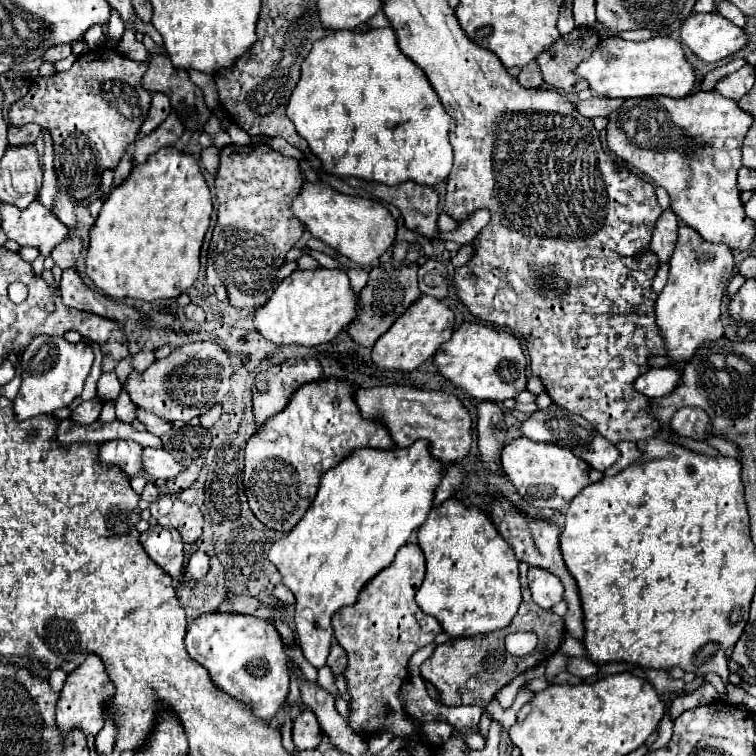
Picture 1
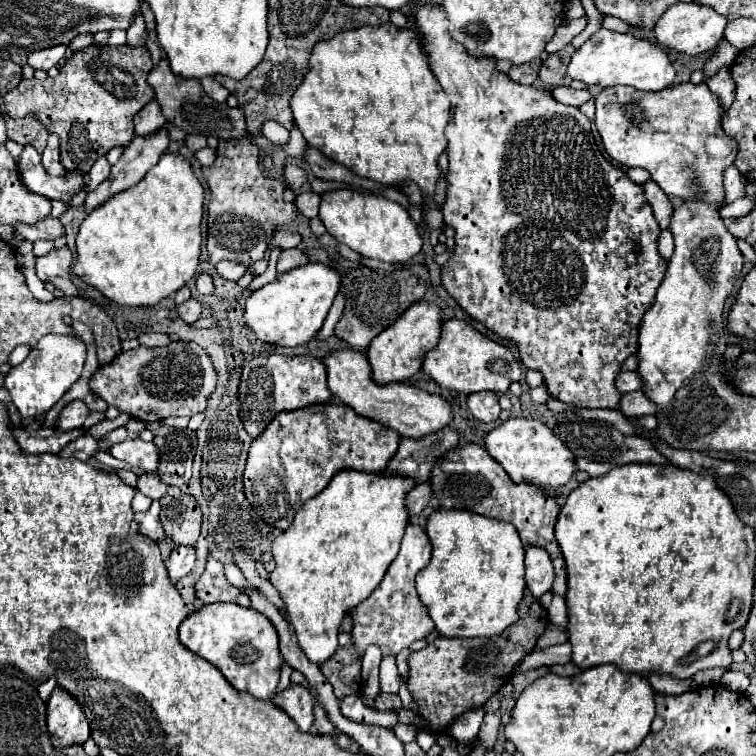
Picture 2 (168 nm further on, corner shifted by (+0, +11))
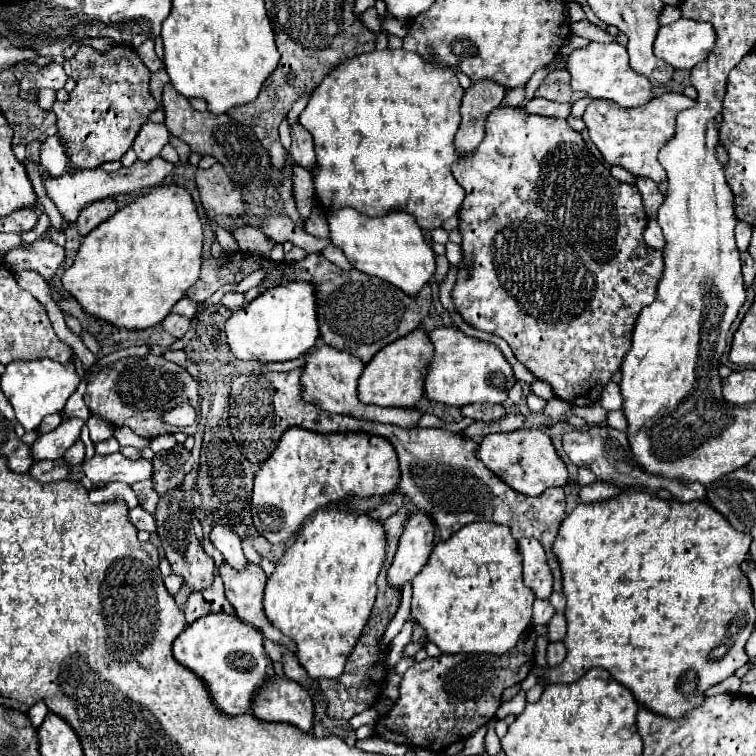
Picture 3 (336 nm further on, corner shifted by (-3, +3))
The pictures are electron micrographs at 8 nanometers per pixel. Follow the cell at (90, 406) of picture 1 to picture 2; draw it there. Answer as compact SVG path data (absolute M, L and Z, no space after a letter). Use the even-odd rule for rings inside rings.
M72 400L62 412L60 412L60 418L58 418L58 426L62 430L72 430L72 428L82 428L84 420L88 418L90 410L88 406L82 402L82 400Z

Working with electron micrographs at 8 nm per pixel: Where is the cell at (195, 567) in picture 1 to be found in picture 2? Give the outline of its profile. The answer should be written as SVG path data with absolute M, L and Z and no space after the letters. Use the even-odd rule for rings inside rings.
M178 546L172 550L166 568L168 568L168 576L172 582L176 582L178 578L186 576L196 562L196 548L188 548L188 546Z

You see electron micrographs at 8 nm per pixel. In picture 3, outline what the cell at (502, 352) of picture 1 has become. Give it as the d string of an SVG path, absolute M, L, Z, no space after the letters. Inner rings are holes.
M441 326L429 332L429 340L435 354L427 366L425 396L429 400L461 408L465 404L503 404L509 388L517 382L511 364L505 360L501 350L491 344L463 334L455 326Z

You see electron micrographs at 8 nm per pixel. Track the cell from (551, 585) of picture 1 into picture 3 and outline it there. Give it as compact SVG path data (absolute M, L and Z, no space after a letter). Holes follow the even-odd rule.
M519 538L517 548L521 552L523 582L535 592L537 598L549 598L553 592L553 576L547 566L543 546L535 538Z

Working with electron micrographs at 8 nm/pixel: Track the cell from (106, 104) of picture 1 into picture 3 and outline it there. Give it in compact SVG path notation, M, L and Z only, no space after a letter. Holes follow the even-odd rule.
M115 44L109 52L99 54L91 46L79 46L73 56L73 80L75 88L71 100L53 104L57 116L59 134L65 140L65 150L73 168L97 168L103 162L121 160L133 146L133 140L147 122L147 116L157 108L157 102L149 94L151 72L141 62L133 48Z

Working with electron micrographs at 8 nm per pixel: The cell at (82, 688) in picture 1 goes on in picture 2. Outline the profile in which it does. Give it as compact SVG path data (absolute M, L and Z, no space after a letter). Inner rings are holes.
M60 686L54 688L48 700L48 732L56 748L84 744L90 736L84 708L80 708L76 698L68 696L68 692L64 692Z

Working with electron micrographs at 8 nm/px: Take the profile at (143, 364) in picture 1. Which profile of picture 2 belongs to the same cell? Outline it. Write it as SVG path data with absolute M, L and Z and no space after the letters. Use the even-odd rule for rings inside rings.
M140 334L138 336L138 342L142 346L156 348L156 346L168 346L170 344L170 338L166 334Z

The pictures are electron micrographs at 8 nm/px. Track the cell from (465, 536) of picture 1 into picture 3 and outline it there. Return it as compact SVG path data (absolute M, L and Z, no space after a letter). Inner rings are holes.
M475 522L463 526L447 542L439 542L423 572L413 580L411 616L425 628L427 640L443 654L503 654L511 650L519 636L531 626L535 594L523 584L517 540L507 526Z

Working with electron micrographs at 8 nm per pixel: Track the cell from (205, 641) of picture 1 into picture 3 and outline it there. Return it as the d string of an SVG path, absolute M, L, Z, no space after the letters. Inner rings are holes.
M231 614L201 616L189 624L173 642L175 660L203 680L215 708L227 716L251 712L255 690L275 674L269 656L263 650L263 634L237 620Z

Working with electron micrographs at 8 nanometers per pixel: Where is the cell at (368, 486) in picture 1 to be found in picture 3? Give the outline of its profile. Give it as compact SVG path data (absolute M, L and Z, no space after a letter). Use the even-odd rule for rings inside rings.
M329 504L305 520L301 536L283 554L273 574L269 576L263 596L265 616L275 628L279 628L295 642L295 656L313 680L335 680L343 674L347 656L353 652L369 620L377 594L375 580L383 566L385 548L385 528L381 522L375 522L373 518L357 512L339 512L335 504Z

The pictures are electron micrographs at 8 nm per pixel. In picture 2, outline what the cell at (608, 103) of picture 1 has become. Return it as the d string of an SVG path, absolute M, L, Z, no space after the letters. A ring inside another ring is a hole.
M558 86L550 92L558 102L570 104L570 106L582 106L584 102L588 102L592 98L590 90L574 90L574 88L568 88L568 86Z

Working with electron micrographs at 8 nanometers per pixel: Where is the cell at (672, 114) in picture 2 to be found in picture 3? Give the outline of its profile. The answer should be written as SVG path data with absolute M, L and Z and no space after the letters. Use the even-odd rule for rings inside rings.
M665 92L649 100L647 104L639 108L631 108L631 110L619 108L611 100L591 100L591 104L587 106L583 114L583 122L587 126L591 142L599 148L607 164L619 164L627 168L631 174L645 176L661 184L667 180L667 176L665 176L663 166L657 160L657 154L661 146L665 146L667 140L671 140L671 136L675 134L675 116L683 108L691 108L693 104L695 100L687 98L685 94L675 94L675 92Z

